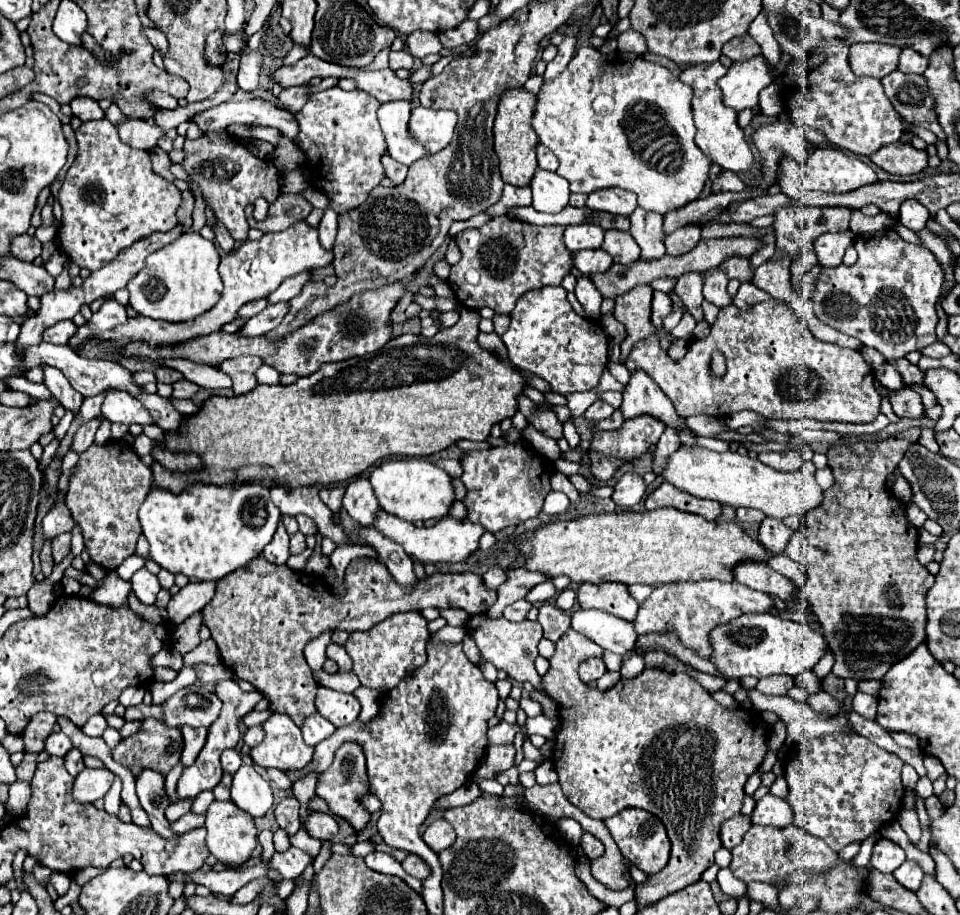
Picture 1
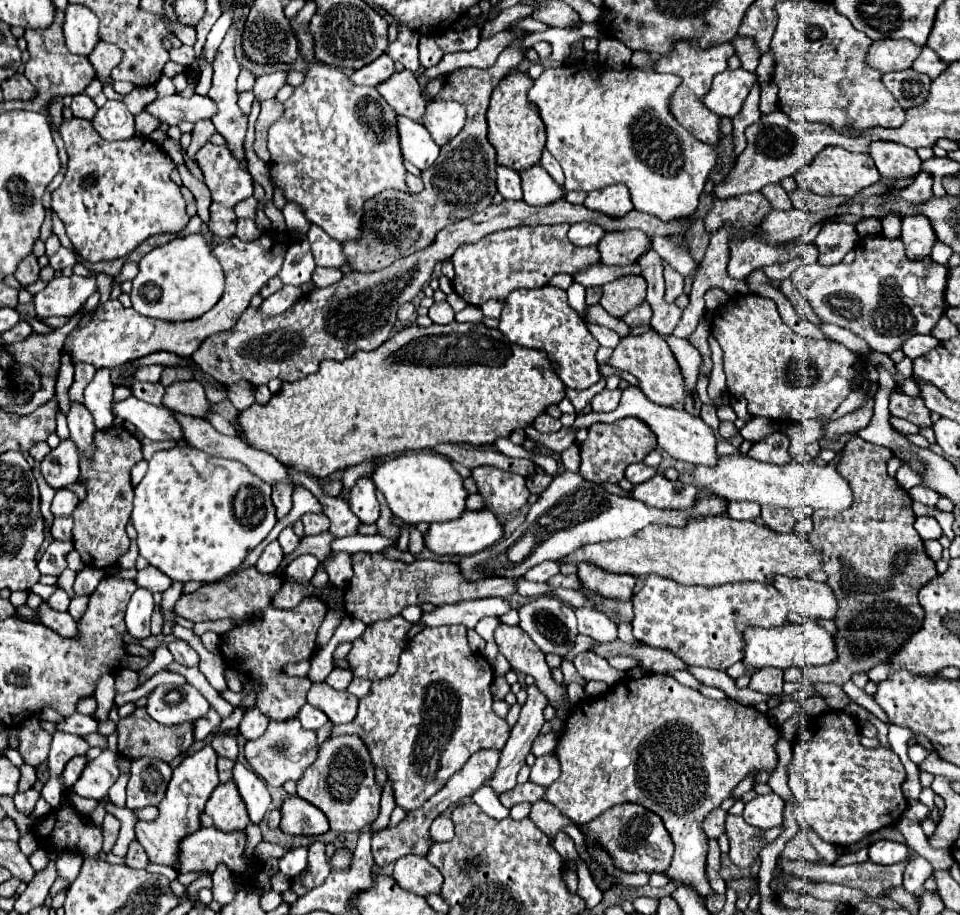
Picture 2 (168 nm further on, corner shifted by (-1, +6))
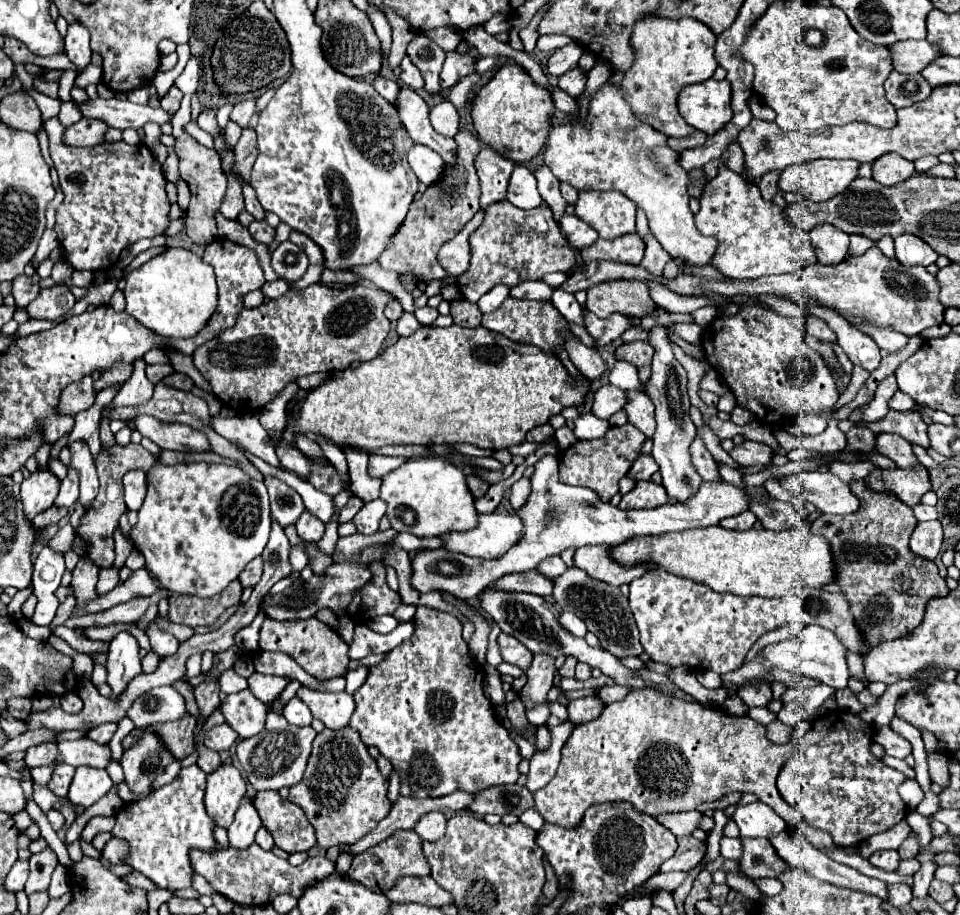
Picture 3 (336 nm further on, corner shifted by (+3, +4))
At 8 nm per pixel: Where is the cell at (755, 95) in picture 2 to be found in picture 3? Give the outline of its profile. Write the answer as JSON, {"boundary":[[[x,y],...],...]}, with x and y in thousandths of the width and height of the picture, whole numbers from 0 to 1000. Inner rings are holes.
{"boundary":[[[750,181],[750,190],[742,199],[738,199],[738,203],[733,205],[725,243],[727,243],[729,256],[744,258],[746,262],[750,262],[750,269],[744,278],[744,293],[752,297],[756,304],[794,304],[802,299],[827,299],[827,297],[833,297],[838,291],[844,291],[850,286],[850,278],[846,273],[842,256],[835,254],[831,247],[827,247],[817,236],[815,227],[794,219],[788,201],[775,199],[773,192],[765,190],[758,184]]]}

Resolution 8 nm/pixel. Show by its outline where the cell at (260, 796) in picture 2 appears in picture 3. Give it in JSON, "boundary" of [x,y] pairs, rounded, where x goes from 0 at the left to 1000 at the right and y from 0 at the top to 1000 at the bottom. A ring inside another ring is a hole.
{"boundary":[[[254,872],[242,903],[238,905],[240,925],[246,929],[256,929],[258,925],[263,925],[269,905],[271,905],[271,892],[267,890],[260,872]]]}

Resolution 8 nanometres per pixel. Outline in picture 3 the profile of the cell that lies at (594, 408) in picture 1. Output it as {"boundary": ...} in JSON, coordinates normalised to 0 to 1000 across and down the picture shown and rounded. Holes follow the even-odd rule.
{"boundary":[[[631,420],[627,422],[621,431],[619,431],[619,442],[617,442],[617,452],[623,455],[623,457],[629,457],[633,459],[640,450],[648,448],[654,439],[654,433],[650,426],[638,422],[638,420]]]}

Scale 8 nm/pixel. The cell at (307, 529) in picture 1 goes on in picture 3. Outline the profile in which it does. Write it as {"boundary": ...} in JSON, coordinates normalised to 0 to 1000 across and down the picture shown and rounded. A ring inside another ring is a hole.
{"boundary":[[[317,560],[310,566],[308,579],[310,579],[310,586],[319,592],[331,592],[338,586],[338,573],[333,568],[325,566],[325,562],[321,562],[321,560]]]}

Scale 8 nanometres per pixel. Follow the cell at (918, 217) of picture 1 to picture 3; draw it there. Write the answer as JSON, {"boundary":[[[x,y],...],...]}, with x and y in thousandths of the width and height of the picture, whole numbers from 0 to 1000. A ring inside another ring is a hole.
{"boundary":[[[935,258],[931,262],[933,267],[933,284],[940,289],[940,291],[969,291],[975,286],[977,278],[965,267],[960,264],[958,260],[954,258]]]}

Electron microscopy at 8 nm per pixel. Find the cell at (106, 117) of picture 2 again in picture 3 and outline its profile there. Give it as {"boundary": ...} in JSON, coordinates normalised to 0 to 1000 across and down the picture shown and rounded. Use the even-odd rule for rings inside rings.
{"boundary":[[[85,129],[77,138],[67,142],[67,157],[69,160],[100,160],[106,155],[113,138],[108,133]]]}

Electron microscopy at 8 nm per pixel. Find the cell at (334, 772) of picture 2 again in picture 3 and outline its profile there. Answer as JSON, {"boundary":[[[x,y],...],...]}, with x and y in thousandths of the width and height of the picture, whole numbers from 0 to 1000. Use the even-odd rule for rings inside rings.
{"boundary":[[[365,793],[354,798],[338,796],[333,802],[329,802],[317,850],[313,852],[313,857],[302,861],[302,874],[310,879],[317,885],[319,894],[325,898],[329,907],[329,925],[333,929],[342,929],[350,922],[367,922],[375,918],[379,911],[392,905],[392,901],[400,892],[404,892],[408,883],[408,877],[404,874],[404,850],[396,846],[392,831],[383,824],[383,817],[375,809],[375,802]]]}

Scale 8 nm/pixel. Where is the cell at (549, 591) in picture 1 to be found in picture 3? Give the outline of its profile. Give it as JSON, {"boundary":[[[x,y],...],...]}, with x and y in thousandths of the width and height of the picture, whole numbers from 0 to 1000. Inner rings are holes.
{"boundary":[[[596,619],[577,634],[577,654],[579,654],[579,660],[583,662],[583,667],[600,669],[610,680],[613,689],[623,695],[625,706],[631,713],[635,713],[638,717],[652,719],[652,717],[667,717],[671,713],[669,704],[667,704],[663,680],[654,664],[654,654],[646,647],[646,643],[623,636],[623,634],[615,632],[610,625],[606,625],[604,621]]]}

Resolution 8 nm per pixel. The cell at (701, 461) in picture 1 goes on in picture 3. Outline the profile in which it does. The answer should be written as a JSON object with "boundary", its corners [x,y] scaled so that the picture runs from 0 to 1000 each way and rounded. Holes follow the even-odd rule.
{"boundary":[[[863,514],[825,518],[815,527],[815,531],[825,542],[835,542],[846,549],[858,562],[888,562],[896,555],[896,546],[890,542],[885,531]]]}

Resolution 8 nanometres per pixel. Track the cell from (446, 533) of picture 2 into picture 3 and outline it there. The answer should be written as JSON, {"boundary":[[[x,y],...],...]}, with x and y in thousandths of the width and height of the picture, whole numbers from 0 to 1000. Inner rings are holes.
{"boundary":[[[500,562],[496,579],[483,584],[465,584],[463,599],[485,608],[517,612],[523,610],[546,586],[546,573],[540,562]]]}

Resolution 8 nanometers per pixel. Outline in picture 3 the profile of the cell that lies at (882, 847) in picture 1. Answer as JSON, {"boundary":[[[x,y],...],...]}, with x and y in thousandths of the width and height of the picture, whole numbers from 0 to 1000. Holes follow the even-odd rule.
{"boundary":[[[915,929],[915,931],[910,931],[904,940],[906,940],[906,944],[910,944],[913,949],[919,949],[919,951],[931,953],[931,951],[935,949],[938,936],[935,936],[933,929]]]}

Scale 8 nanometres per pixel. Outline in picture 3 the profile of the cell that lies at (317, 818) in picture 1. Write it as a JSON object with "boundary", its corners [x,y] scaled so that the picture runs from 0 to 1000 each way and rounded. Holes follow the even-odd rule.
{"boundary":[[[267,866],[263,879],[273,903],[296,931],[321,931],[329,922],[327,907],[317,887],[302,874],[294,874],[290,866]]]}

